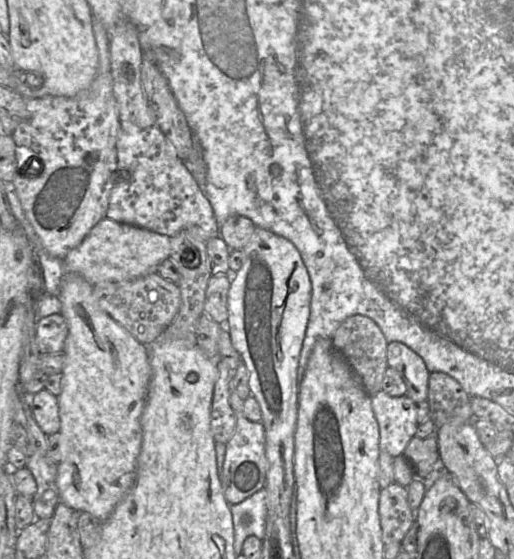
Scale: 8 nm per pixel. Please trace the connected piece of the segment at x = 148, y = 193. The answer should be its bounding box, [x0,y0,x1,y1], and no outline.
[106,22,220,241]

